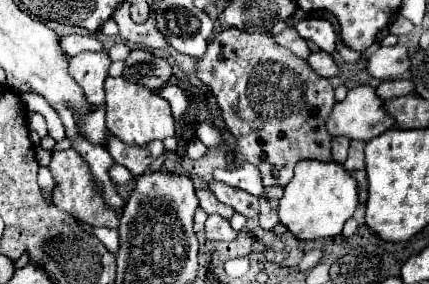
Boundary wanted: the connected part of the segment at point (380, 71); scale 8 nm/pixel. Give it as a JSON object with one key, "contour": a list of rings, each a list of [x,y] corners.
{"contour":[[[402,44],[396,46],[380,46],[368,58],[368,72],[378,80],[396,80],[402,78],[404,72],[410,70],[410,54]]]}

